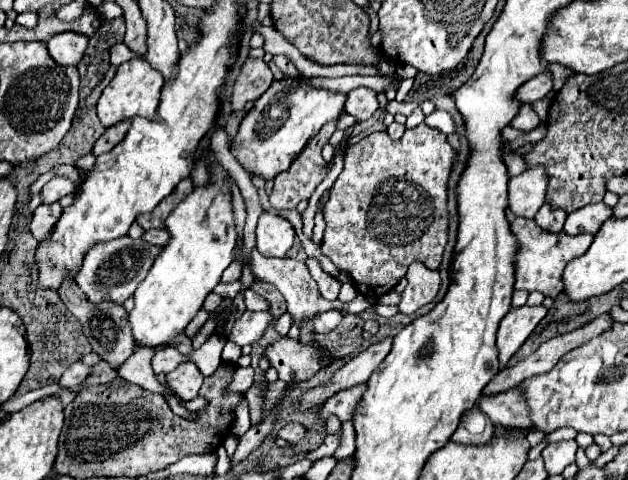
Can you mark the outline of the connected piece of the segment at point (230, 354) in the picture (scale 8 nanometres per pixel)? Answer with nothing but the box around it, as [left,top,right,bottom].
[222,341,242,365]

